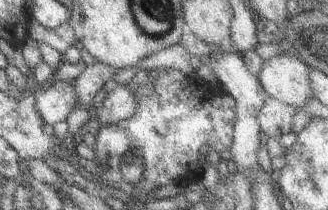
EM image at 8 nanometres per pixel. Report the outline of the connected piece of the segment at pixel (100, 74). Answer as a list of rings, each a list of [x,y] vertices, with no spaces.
[[[95,61],[87,66],[71,83],[74,85],[78,105],[87,109],[91,106],[94,96],[103,88],[103,85],[113,79],[118,72],[117,68],[106,63]]]

